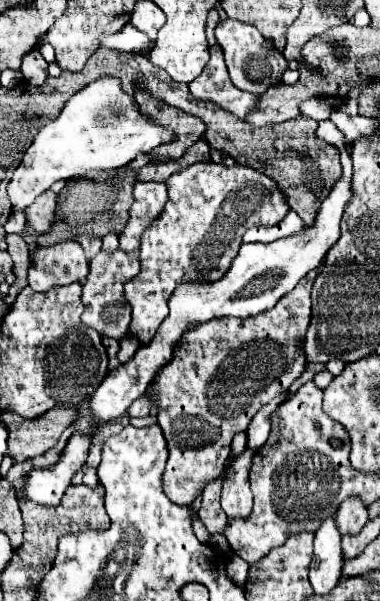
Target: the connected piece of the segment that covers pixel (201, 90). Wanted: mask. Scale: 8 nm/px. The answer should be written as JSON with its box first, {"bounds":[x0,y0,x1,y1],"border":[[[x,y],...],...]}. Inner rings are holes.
{"bounds":[188,44,260,120],"border":[[[218,44],[210,46],[210,62],[202,70],[202,74],[188,84],[188,88],[194,98],[214,102],[222,110],[238,116],[240,120],[248,116],[254,108],[258,108],[258,100],[260,100],[260,94],[238,90],[232,84],[222,56],[222,48]]]}

